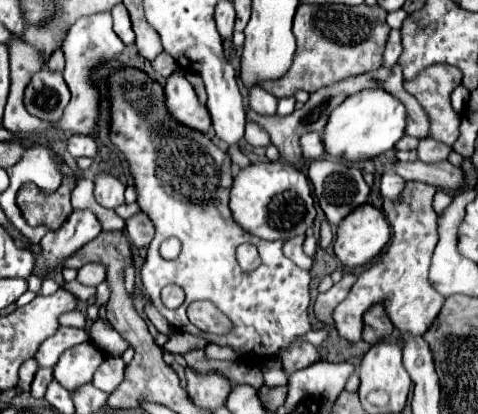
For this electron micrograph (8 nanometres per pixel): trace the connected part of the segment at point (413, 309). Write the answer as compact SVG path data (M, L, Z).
M407 181L397 201L391 201L387 197L383 199L383 213L393 227L393 239L387 247L387 253L383 253L379 263L371 265L359 275L347 299L341 301L333 311L335 329L347 341L359 341L363 327L361 317L377 301L385 303L389 319L401 333L413 335L423 335L441 311L445 297L437 293L429 283L429 265L437 237L437 213L433 209L435 193L437 189L433 189L433 185L425 185L421 181Z

